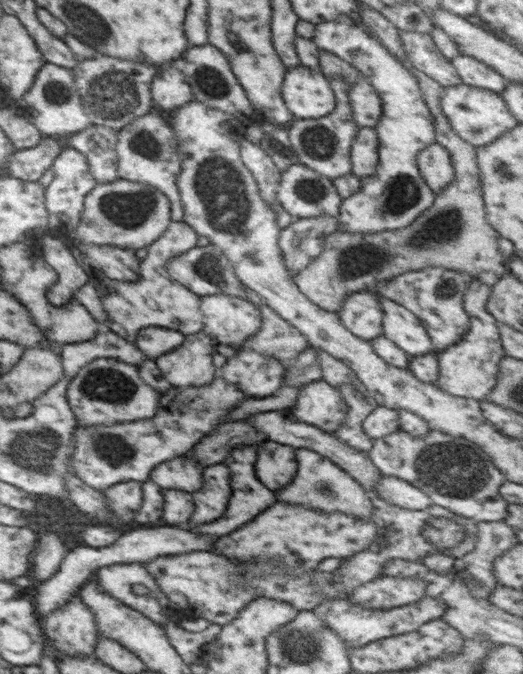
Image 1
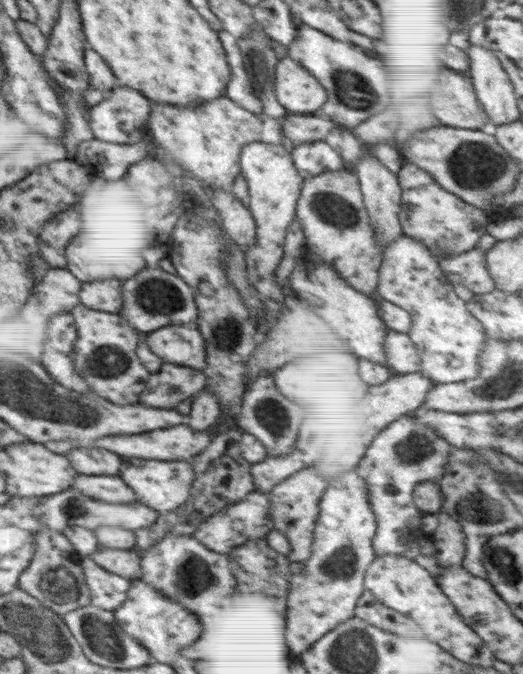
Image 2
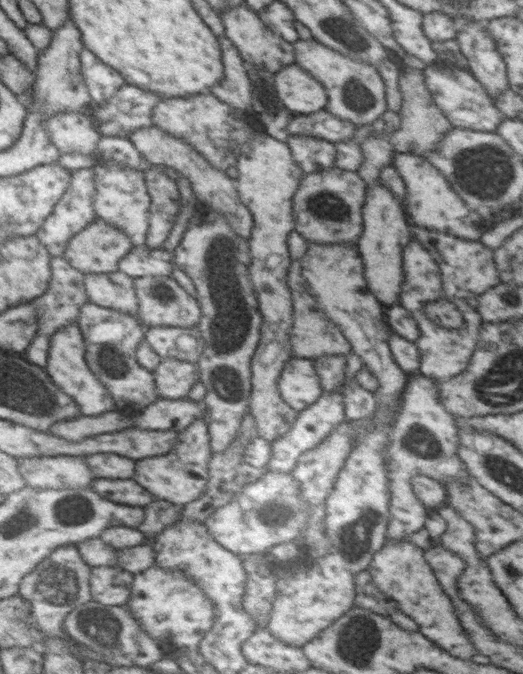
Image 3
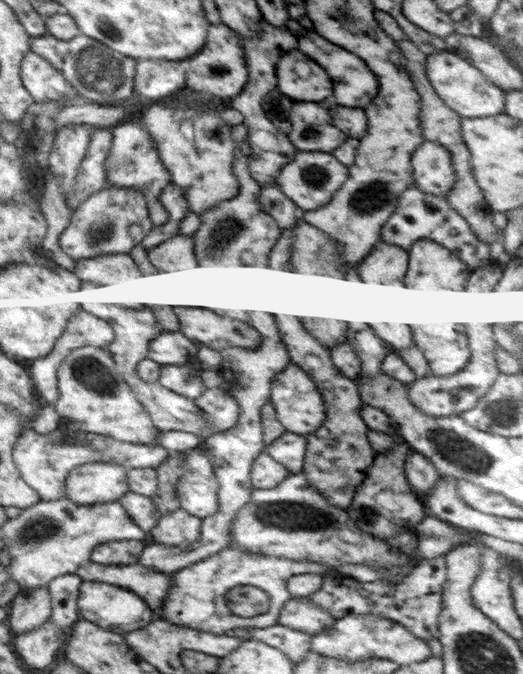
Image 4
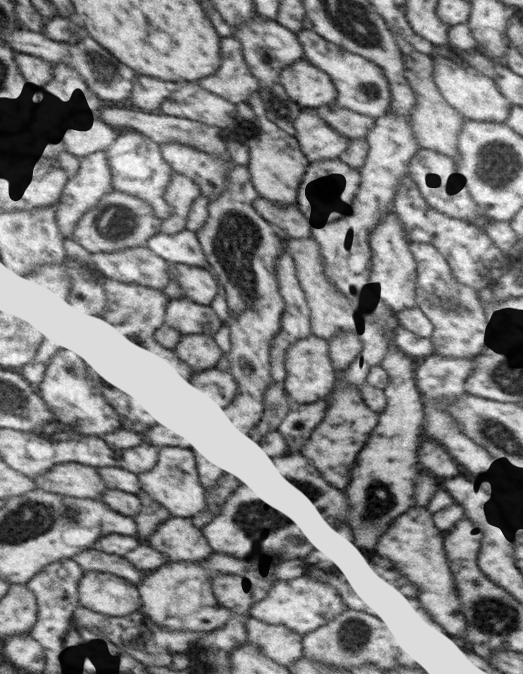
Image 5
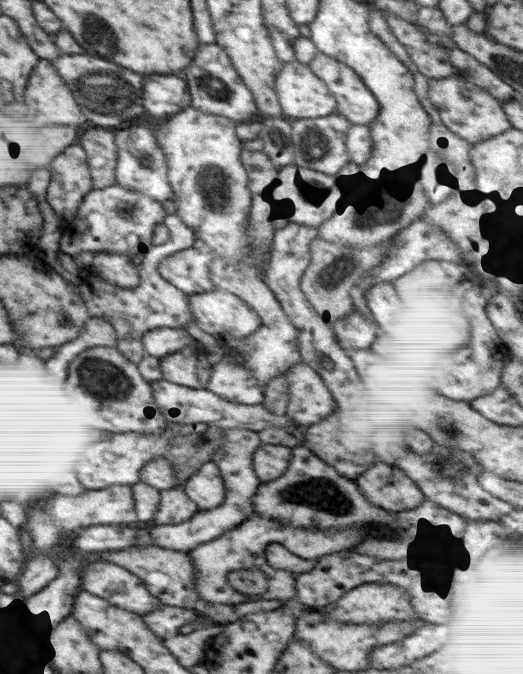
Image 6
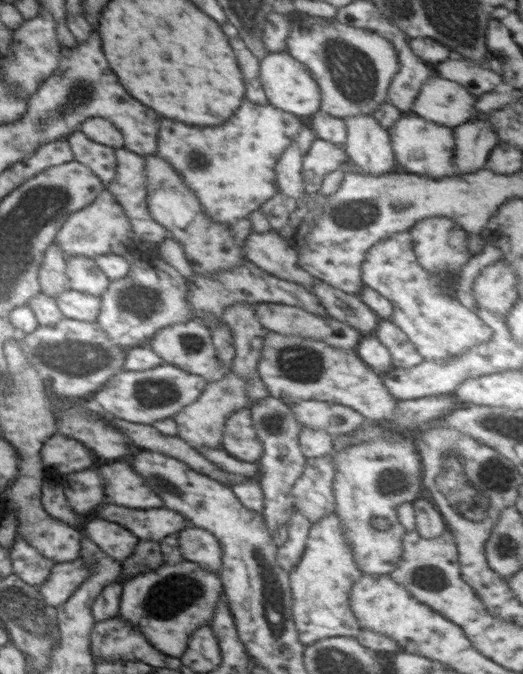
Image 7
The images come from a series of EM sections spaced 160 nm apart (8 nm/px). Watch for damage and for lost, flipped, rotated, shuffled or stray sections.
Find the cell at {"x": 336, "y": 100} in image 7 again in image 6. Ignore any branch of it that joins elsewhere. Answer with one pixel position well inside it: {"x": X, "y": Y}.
{"x": 357, "y": 103}

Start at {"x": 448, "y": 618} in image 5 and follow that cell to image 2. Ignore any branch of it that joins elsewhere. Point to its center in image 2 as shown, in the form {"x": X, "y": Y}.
{"x": 400, "y": 583}

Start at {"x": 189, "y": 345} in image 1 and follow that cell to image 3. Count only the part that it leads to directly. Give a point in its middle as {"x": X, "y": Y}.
{"x": 173, "y": 380}

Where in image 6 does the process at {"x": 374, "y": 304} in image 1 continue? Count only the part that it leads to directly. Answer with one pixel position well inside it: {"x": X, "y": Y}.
{"x": 355, "y": 331}

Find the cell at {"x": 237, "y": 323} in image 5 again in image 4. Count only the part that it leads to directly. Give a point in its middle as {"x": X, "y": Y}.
{"x": 236, "y": 239}

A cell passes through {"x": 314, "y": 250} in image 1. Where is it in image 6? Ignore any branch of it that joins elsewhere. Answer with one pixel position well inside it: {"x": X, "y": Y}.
{"x": 344, "y": 439}

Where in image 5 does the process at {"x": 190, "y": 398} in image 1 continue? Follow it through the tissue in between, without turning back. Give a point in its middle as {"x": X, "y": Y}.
{"x": 75, "y": 479}

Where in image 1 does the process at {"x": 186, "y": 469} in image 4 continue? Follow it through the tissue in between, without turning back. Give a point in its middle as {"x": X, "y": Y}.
{"x": 209, "y": 501}

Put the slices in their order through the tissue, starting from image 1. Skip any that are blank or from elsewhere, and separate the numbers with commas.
1, 6, 4, 5, 3, 2, 7

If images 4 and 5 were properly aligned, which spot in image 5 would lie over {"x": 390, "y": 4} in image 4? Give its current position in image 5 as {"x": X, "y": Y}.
{"x": 398, "y": 10}

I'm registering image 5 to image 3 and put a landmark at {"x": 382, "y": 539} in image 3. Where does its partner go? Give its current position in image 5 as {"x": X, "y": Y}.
{"x": 392, "y": 526}

